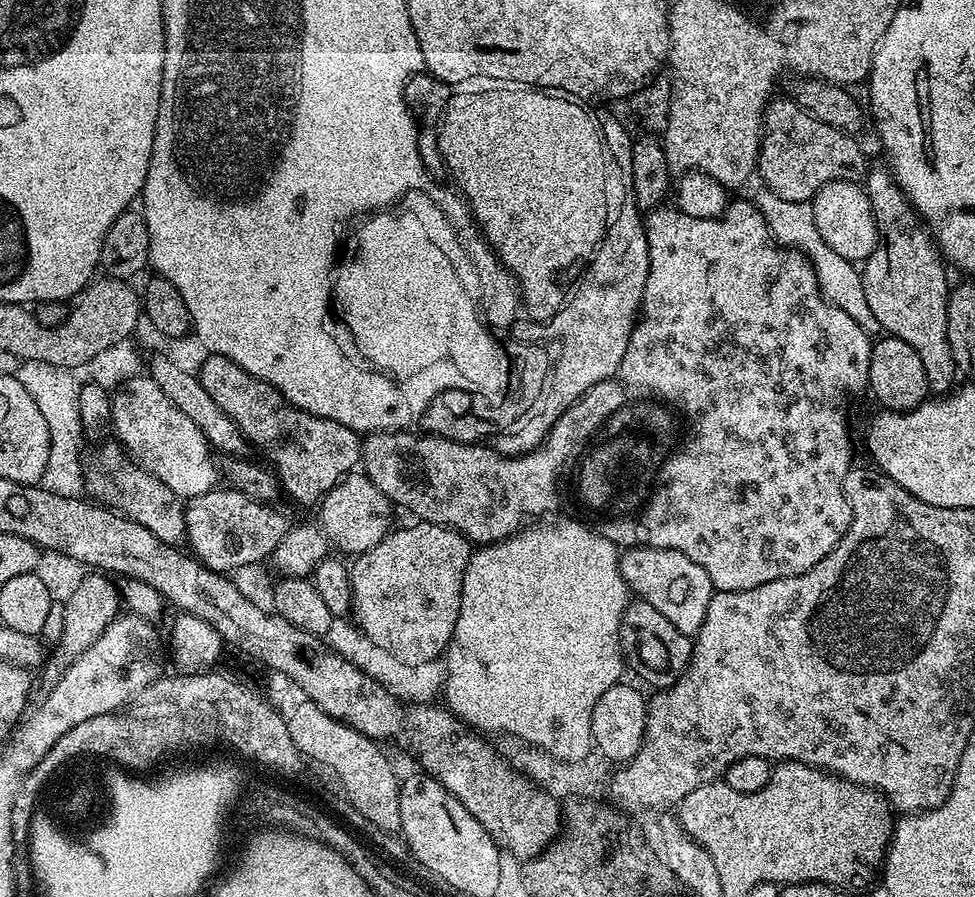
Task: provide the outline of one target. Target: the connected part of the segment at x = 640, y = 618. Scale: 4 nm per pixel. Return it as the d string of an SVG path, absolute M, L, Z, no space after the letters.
M636 598L628 605L622 614L620 623L620 648L624 651L627 667L632 668L648 684L653 684L653 689L663 690L674 683L680 675L688 669L692 660L693 641L670 622L670 618L658 614L654 606L646 601Z

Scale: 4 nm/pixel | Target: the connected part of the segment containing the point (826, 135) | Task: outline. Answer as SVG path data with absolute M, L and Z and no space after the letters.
M773 98L764 110L758 161L763 187L790 202L808 202L820 187L832 180L863 181L870 163L857 137L811 116L795 99L787 99Z

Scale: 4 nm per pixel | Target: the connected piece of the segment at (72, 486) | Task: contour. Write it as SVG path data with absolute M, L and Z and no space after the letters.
M26 360L17 367L15 378L22 382L22 390L34 398L34 406L42 410L46 426L50 430L50 458L39 483L48 492L63 496L80 496L86 488L86 472L80 468L80 389L82 380L71 368L54 366L41 360Z

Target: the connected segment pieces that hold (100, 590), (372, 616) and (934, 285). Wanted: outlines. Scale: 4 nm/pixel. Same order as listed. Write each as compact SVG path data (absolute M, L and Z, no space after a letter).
M94 574L90 578L82 578L80 591L66 596L64 600L65 617L61 640L51 649L50 655L42 665L45 685L56 684L68 668L68 664L76 658L102 634L107 624L115 619L122 608L122 599L115 583L111 584L109 577L104 574Z
M424 521L414 522L413 525L402 530L395 529L387 536L384 536L378 543L376 543L370 551L366 551L357 555L351 563L349 580L352 586L352 604L353 604L353 617L357 622L360 630L365 635L392 654L398 661L406 665L424 665L433 663L437 658L436 656L443 655L447 649L449 641L452 640L454 626L457 624L458 610L461 606L461 586L462 578L465 576L465 568L468 565L469 558L472 553L471 541L465 539L460 532L454 531L449 525L426 523Z
M887 167L875 168L866 176L866 191L876 218L878 242L862 264L866 302L887 335L902 338L902 342L918 350L922 370L926 370L929 393L948 394L957 383L958 369L948 337L950 284L947 284L948 276L944 273L946 264L932 233L908 201L908 195L900 189L895 176Z

